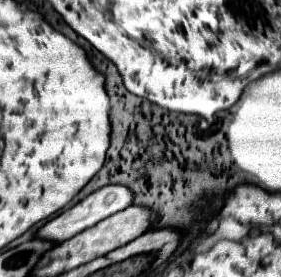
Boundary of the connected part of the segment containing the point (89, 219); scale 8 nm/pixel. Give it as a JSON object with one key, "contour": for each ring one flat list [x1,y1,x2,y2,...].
{"contour":[[119,184,103,186,101,190,89,194,75,206,63,210,61,214,57,214,49,222,45,222,37,230,35,238,49,240,53,244,69,240,71,236,79,234,81,230,87,230,87,228,95,226,97,222,109,218,111,214,131,206,131,202,133,202,133,194,129,188,119,186]]}

